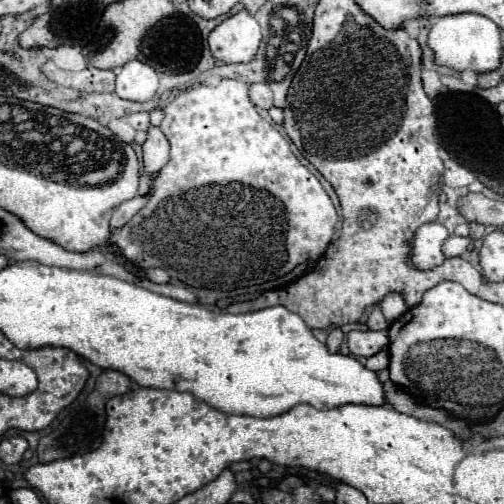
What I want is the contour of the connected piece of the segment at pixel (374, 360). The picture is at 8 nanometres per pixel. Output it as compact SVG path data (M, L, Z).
M384 347L378 355L372 355L372 357L368 357L368 359L360 359L360 361L364 363L364 367L376 369L376 373L378 373L380 369L386 369L386 367L388 367L388 349Z

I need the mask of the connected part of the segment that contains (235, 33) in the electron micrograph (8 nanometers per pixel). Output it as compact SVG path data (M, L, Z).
M238 11L212 29L208 43L218 61L250 63L260 47L260 25L248 11Z

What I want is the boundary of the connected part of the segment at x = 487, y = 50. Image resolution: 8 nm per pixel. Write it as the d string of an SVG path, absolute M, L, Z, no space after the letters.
M458 13L458 15L438 17L430 29L428 45L436 53L438 65L446 65L456 71L464 71L464 69L472 69L476 73L492 71L500 65L500 57L502 57L498 25L478 13Z

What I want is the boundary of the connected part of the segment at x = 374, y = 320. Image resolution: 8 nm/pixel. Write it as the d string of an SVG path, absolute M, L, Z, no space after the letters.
M374 307L374 309L372 309L372 313L368 315L368 321L366 321L366 325L368 325L368 329L372 329L372 331L388 329L388 321L386 321L386 317L382 315L380 307Z

